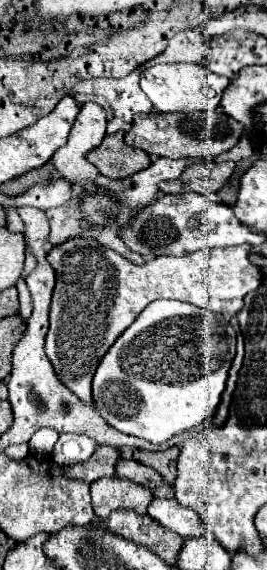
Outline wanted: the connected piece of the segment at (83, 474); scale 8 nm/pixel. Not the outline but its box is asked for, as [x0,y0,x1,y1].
[64,446,120,484]

